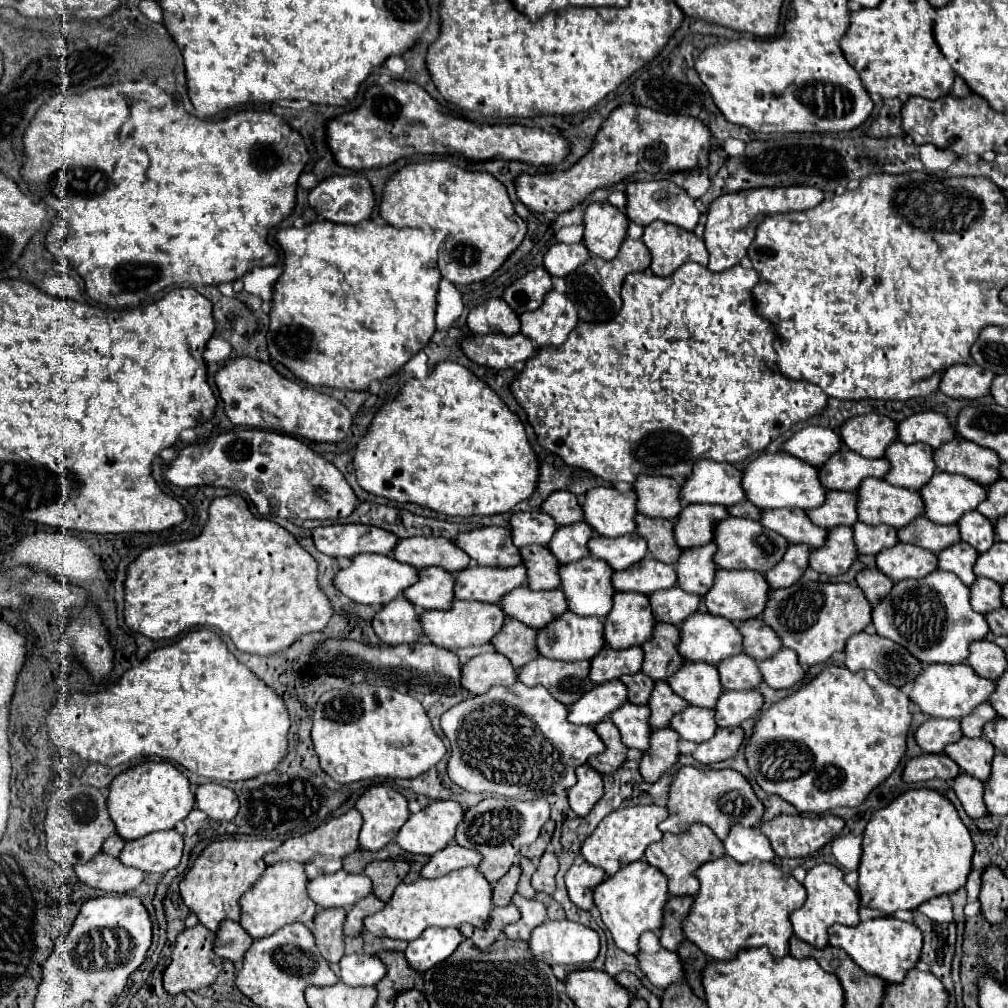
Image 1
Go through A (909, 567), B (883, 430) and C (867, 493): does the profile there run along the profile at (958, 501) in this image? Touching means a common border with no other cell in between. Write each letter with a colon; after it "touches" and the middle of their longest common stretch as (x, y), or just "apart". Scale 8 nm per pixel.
A: apart
B: apart
C: touches (921, 501)

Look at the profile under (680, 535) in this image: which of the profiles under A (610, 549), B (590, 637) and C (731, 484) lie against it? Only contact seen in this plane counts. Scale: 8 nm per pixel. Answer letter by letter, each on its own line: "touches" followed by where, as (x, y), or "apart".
A: apart
B: apart
C: touches (706, 503)

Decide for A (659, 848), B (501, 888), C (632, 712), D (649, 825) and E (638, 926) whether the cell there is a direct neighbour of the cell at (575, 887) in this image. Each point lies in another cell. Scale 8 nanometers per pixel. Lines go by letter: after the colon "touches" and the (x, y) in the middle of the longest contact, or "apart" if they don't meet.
A: apart
B: apart
C: apart
D: touches (597, 866)
E: touches (592, 891)

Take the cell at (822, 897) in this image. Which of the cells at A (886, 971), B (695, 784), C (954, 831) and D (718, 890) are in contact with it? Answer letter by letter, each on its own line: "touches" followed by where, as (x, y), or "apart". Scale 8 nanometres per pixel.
A: touches (839, 923)
B: apart
C: touches (858, 898)
D: touches (797, 908)

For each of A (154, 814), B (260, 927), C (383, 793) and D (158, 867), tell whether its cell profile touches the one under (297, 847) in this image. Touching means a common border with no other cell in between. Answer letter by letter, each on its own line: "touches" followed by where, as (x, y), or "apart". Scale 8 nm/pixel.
A: apart
B: touches (293, 861)
C: touches (361, 824)
D: apart

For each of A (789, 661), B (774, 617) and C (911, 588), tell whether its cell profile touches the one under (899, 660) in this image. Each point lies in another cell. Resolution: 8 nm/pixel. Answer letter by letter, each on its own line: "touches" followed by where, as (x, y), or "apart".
A: apart
B: touches (850, 637)
C: touches (902, 646)

